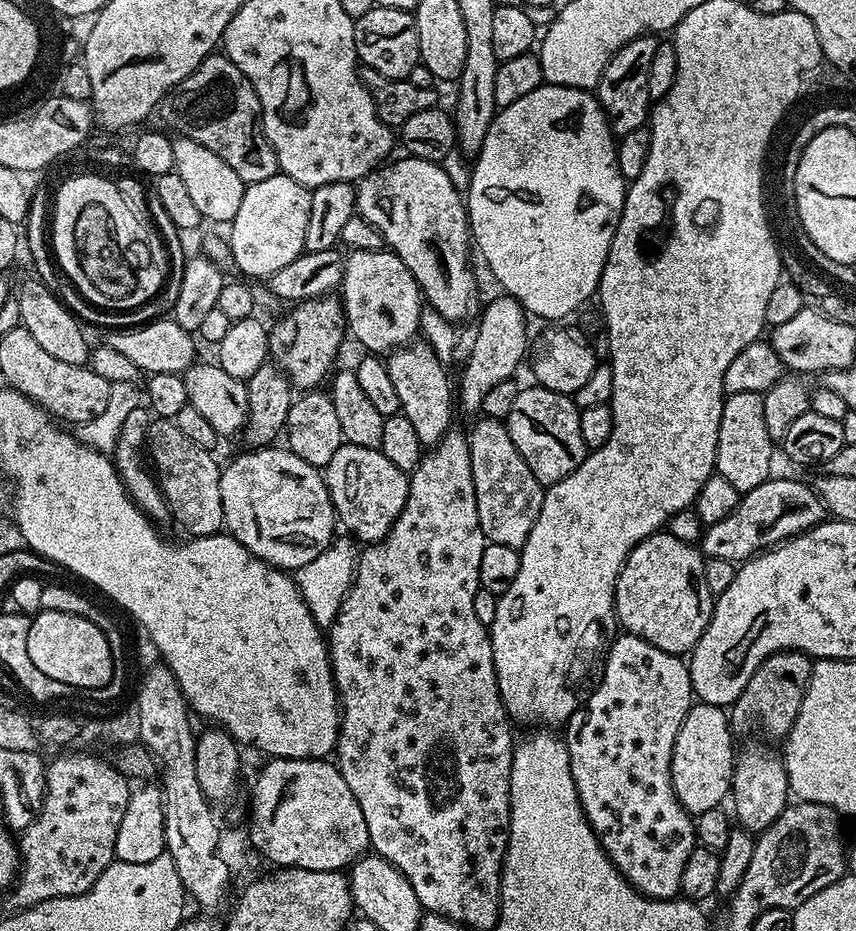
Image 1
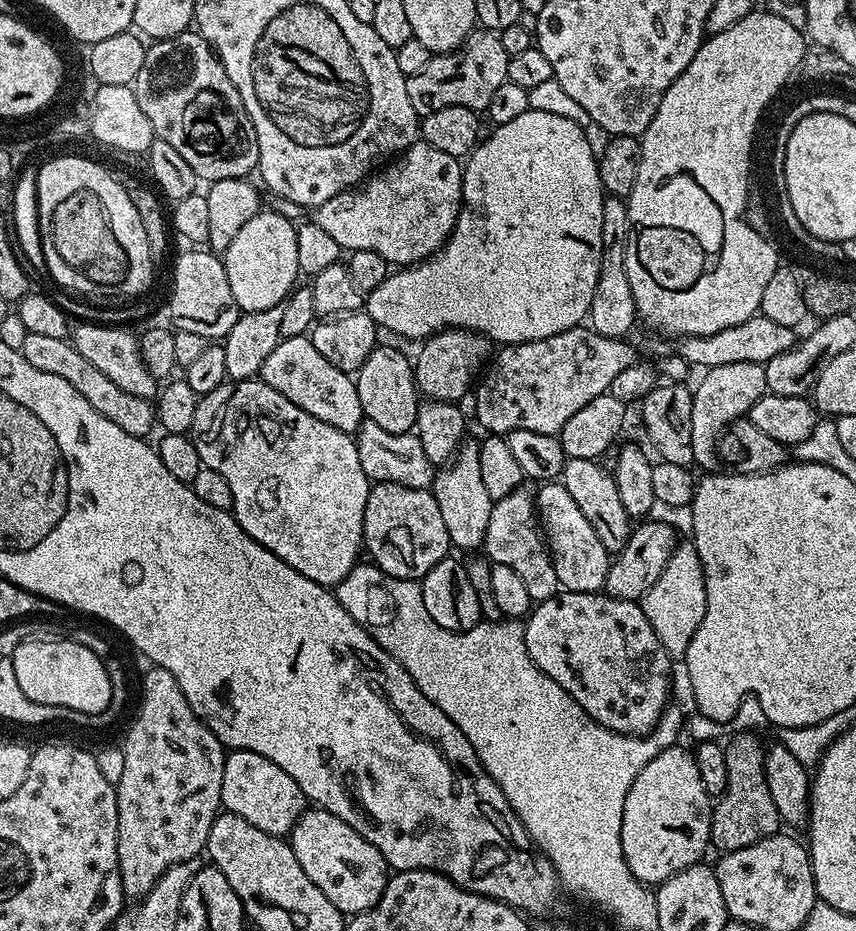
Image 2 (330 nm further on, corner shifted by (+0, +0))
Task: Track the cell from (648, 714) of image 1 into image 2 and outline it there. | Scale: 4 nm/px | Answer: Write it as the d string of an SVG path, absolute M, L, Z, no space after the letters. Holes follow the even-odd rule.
M561 590L549 600L539 601L532 611L528 613L523 621L523 626L524 641L530 658L546 675L554 678L554 682L558 682L558 686L562 686L562 690L569 692L574 698L574 702L578 702L578 706L582 706L582 710L586 710L586 714L590 714L590 718L594 718L594 722L598 722L615 732L621 732L624 736L646 736L651 732L653 726L659 722L660 716L670 703L668 691L672 688L672 664L674 664L674 660L673 657L668 655L668 651L664 649L662 642L658 642L658 634L654 634L654 626L650 626L650 621L646 619L646 614L637 601L614 598L603 591L574 593Z

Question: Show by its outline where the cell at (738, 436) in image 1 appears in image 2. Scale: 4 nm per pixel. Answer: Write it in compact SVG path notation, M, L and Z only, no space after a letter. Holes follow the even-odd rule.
M729 362L727 366L714 366L703 373L700 385L691 393L693 413L690 434L693 442L693 458L704 470L717 467L717 448L720 438L735 421L747 417L748 411L758 402L758 398L768 395L766 370L764 365L754 362Z

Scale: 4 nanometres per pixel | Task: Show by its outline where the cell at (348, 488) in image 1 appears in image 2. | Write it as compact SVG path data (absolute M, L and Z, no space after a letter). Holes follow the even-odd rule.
M373 483L366 498L366 514L364 515L364 548L370 555L371 563L382 569L386 574L403 580L423 581L424 576L440 560L449 555L450 543L448 532L442 522L438 502L429 489L411 488L401 484Z

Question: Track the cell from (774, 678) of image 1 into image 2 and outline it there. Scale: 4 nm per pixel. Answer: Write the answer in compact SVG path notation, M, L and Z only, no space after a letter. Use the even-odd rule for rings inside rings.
M744 732L732 741L724 744L726 754L726 790L723 796L715 801L712 809L712 839L710 841L717 853L742 850L742 846L754 846L754 842L762 842L762 838L770 838L781 831L782 821L778 814L778 806L774 806L774 798L770 798L770 786L766 786L764 773L765 745L752 732Z

